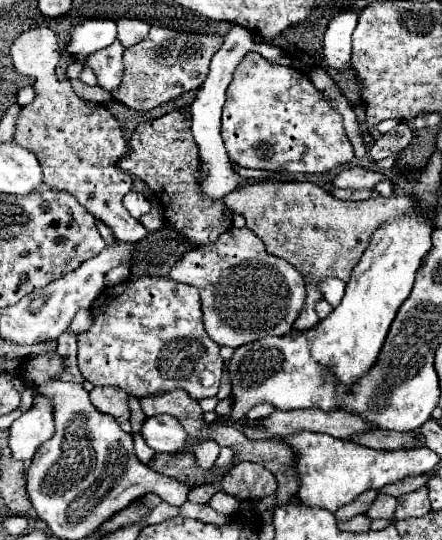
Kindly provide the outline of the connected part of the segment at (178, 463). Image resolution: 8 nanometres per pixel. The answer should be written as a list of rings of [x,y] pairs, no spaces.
[[[181,451],[177,455],[163,455],[157,453],[155,459],[149,463],[149,467],[157,473],[169,475],[189,487],[197,487],[197,485],[205,485],[205,483],[221,483],[223,481],[223,473],[215,473],[211,469],[203,469],[197,465],[193,451]]]

